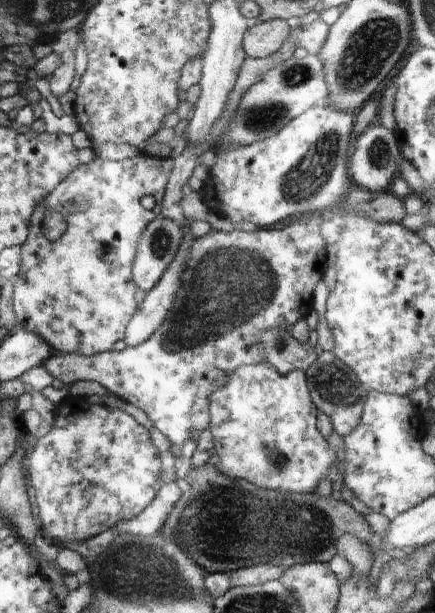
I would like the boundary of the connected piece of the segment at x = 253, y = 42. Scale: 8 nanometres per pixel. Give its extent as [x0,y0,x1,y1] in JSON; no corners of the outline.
[242,19,292,59]

